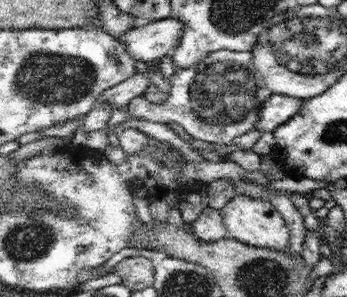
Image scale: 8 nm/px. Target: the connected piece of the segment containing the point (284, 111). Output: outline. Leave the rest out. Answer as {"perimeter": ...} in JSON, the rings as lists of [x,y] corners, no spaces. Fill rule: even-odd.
{"perimeter":[[[269,94],[258,107],[257,119],[251,130],[259,134],[273,132],[293,117],[301,99]]]}

